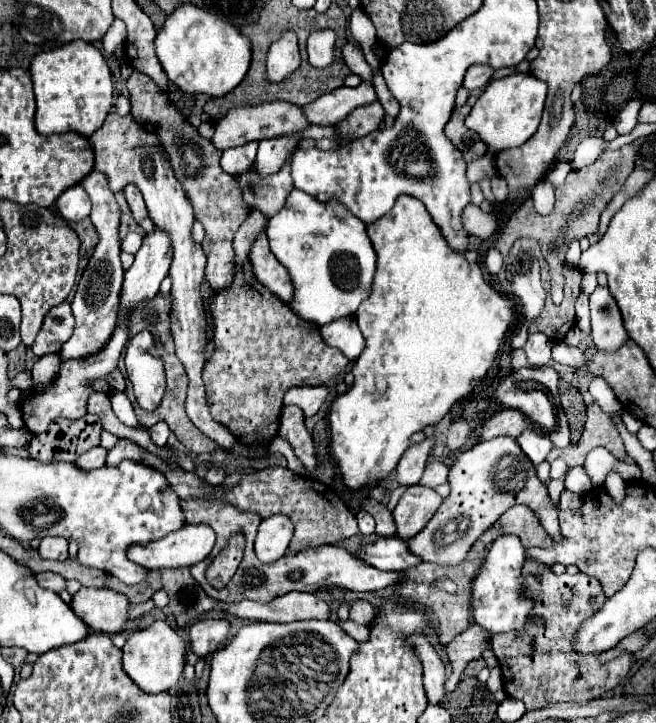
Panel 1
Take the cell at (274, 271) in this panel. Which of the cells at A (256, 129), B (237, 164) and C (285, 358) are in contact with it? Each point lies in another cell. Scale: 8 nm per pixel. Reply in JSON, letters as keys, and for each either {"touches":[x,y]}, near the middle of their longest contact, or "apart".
{"A":"apart","B":"apart","C":{"touches":[254,274]}}

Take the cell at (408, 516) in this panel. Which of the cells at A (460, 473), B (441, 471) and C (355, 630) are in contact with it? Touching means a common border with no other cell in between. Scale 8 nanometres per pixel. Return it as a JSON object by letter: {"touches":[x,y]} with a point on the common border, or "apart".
{"A":{"touches":[427,521]},"B":{"touches":[426,486]},"C":"apart"}

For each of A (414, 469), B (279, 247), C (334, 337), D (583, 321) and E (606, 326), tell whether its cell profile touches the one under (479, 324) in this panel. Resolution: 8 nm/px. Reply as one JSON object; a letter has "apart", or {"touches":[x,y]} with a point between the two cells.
{"A":{"touches":[402,455]},"B":{"touches":[374,272]},"C":{"touches":[362,337]},"D":"apart","E":"apart"}

